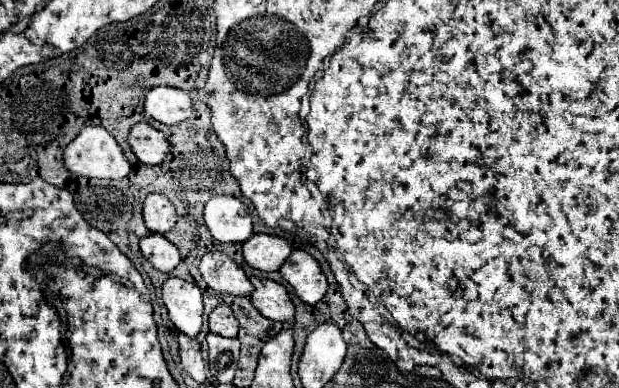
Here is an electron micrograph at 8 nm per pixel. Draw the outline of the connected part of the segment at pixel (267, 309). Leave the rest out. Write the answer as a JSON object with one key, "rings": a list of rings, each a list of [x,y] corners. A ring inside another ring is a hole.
{"rings":[[[253,277],[251,283],[255,285],[251,303],[259,309],[263,317],[273,321],[293,321],[295,307],[289,299],[287,289],[281,283],[275,283],[271,279],[257,279],[257,277]]]}

